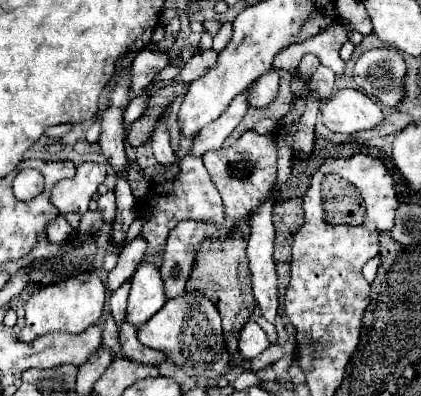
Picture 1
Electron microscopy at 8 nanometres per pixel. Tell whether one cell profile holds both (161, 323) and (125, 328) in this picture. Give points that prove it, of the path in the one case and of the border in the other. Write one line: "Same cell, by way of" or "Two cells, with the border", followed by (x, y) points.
Two cells, with the border (138, 330), (138, 338), (144, 346), (148, 346), (148, 348), (153, 348), (154, 350), (159, 350), (160, 352), (163, 352), (167, 357)

